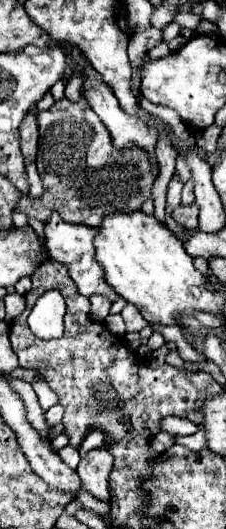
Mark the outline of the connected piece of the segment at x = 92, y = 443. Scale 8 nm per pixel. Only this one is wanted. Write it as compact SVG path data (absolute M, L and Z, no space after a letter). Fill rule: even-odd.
M93 431L93 433L89 433L87 437L85 437L85 441L83 441L83 445L81 445L81 457L85 457L91 449L97 449L99 445L103 445L107 439L105 439L105 435L103 433L99 433L99 431Z

